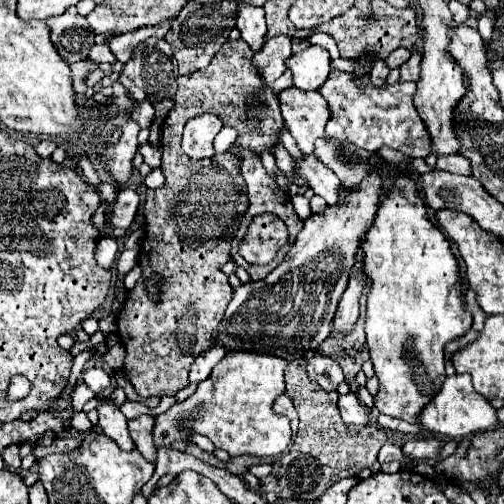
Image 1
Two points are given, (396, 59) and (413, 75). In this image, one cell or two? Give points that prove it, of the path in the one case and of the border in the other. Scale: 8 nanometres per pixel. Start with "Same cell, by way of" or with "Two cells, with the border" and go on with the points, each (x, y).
Two cells, with the border (401, 68), (401, 65), (404, 65), (405, 61), (408, 61), (411, 58), (412, 50)

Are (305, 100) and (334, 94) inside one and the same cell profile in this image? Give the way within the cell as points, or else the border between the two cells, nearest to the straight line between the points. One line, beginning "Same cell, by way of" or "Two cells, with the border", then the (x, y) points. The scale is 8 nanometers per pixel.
Two cells, with the border (318, 90), (318, 92), (325, 98), (325, 101), (329, 104), (330, 109), (330, 119), (329, 122), (326, 124), (325, 129), (326, 136)

